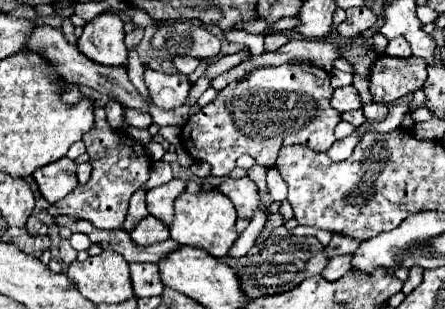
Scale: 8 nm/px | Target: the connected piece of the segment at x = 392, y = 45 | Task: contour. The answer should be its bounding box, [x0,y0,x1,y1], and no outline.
[386,36,412,58]

